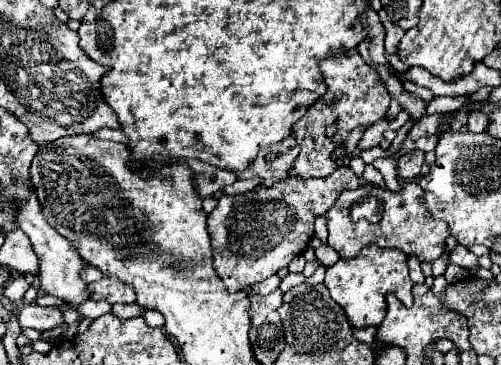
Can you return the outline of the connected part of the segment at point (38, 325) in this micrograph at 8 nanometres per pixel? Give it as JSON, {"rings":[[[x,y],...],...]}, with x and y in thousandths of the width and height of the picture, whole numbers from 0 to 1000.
{"rings":[[[50,830],[34,847],[34,874],[42,896],[58,901],[110,901],[126,890],[126,858],[114,841],[82,841],[74,830]]]}

